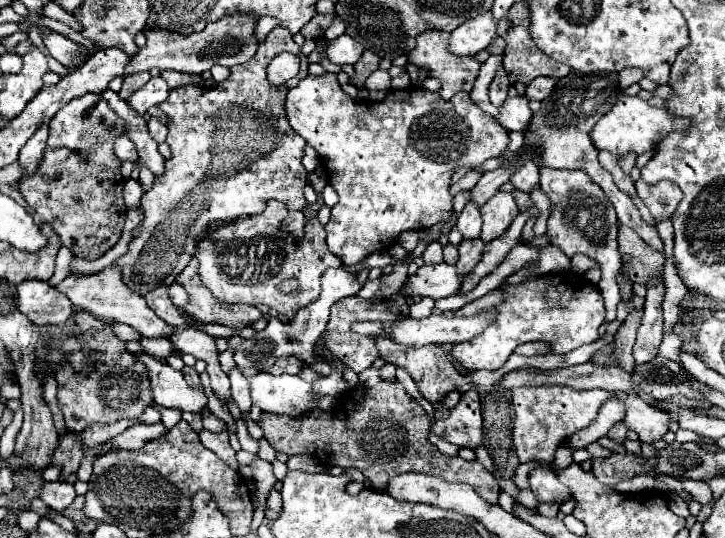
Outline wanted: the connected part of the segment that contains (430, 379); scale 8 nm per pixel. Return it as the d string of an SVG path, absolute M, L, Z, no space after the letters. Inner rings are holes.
M382 338L382 340L376 340L376 348L378 348L378 352L380 352L380 358L384 360L384 362L388 362L388 364L394 364L394 366L398 366L398 368L404 368L412 378L414 378L414 382L416 382L416 386L418 386L418 390L420 390L420 394L430 402L430 404L436 404L440 398L444 398L448 392L452 392L452 390L456 390L456 388L460 388L460 386L464 386L464 384L480 384L480 386L494 386L494 384L498 384L500 380L502 380L502 376L506 374L506 372L502 372L502 368L500 370L494 370L494 372L470 372L470 374L460 374L460 372L456 372L456 368L452 366L452 362L448 360L448 354L440 348L440 346L434 346L434 344L430 344L430 346L422 346L422 348L400 348L400 346L396 346L392 340L388 340L388 338Z

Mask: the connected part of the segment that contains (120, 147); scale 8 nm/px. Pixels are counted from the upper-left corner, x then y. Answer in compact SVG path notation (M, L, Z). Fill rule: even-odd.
M124 136L116 138L116 144L114 144L114 150L116 150L116 156L120 156L120 160L128 160L132 164L138 162L138 152L136 152L136 146Z

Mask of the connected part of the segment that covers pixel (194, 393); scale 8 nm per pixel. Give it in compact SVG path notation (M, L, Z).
M144 354L140 356L144 360L144 364L150 370L150 378L154 382L154 400L158 406L164 408L176 408L182 412L202 412L206 410L208 398L204 392L204 386L190 386L182 372L170 368L168 364L158 362L156 358Z

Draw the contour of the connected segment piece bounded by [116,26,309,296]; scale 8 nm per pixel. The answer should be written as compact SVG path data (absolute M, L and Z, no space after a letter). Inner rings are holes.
M276 26L266 40L260 44L256 56L244 64L230 68L230 78L212 86L212 88L176 88L170 90L170 96L160 104L160 110L172 118L168 128L168 146L172 150L172 158L166 160L166 172L154 180L154 186L148 194L142 196L142 208L146 218L138 226L138 234L128 244L128 252L116 260L120 266L124 284L138 296L146 296L150 290L158 286L170 286L176 276L186 268L186 264L194 256L196 240L206 224L214 220L234 220L238 216L254 216L265 209L268 198L276 198L288 206L288 218L282 222L282 230L292 234L296 244L304 236L304 214L302 208L308 204L304 198L306 170L302 166L304 146L306 142L288 126L284 100L286 88L294 88L302 78L308 75L309 62L300 53L301 48L292 40L292 34L286 28ZM280 52L292 52L301 60L300 74L290 80L286 86L272 86L266 82L266 68Z

